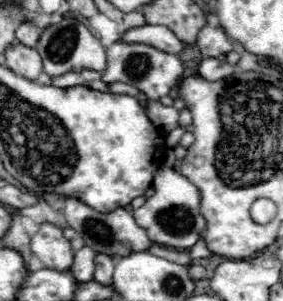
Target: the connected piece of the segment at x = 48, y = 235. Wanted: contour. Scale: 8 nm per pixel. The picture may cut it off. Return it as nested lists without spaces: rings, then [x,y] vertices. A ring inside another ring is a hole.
[[[43,223],[31,237],[31,251],[49,269],[69,271],[73,265],[73,249],[69,241],[63,237],[63,231],[51,223]]]

